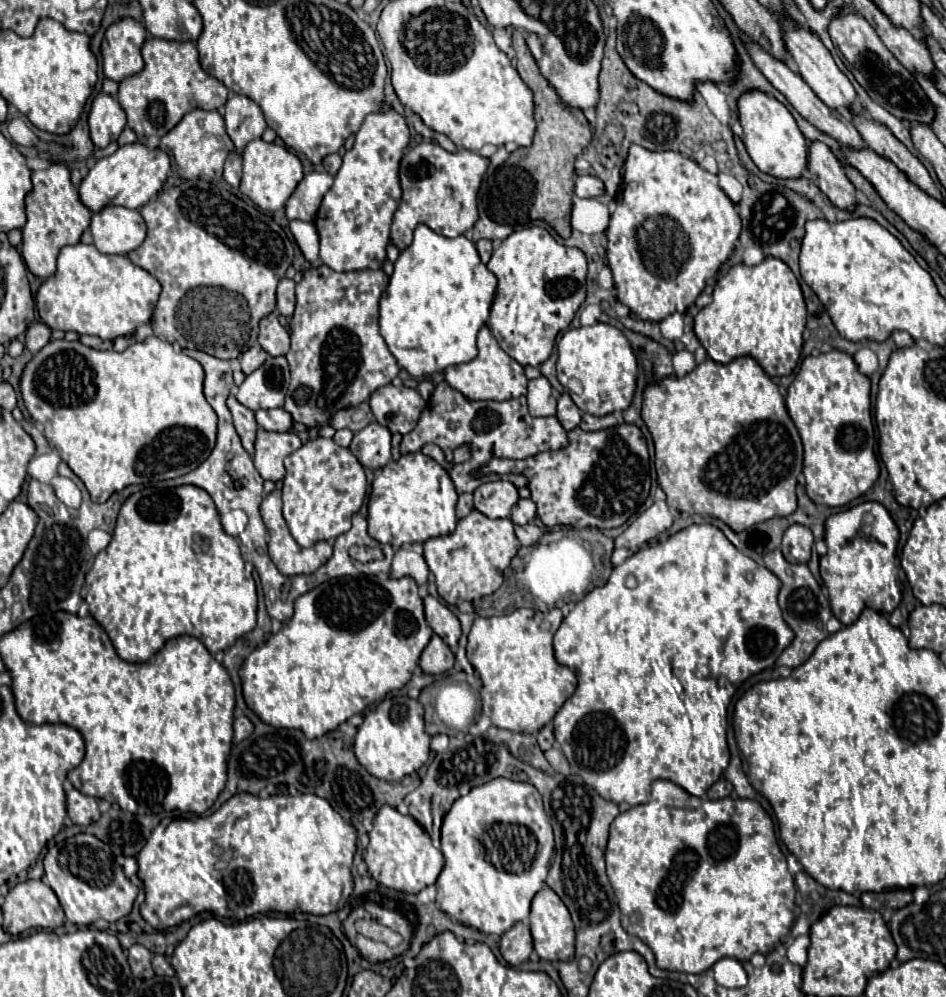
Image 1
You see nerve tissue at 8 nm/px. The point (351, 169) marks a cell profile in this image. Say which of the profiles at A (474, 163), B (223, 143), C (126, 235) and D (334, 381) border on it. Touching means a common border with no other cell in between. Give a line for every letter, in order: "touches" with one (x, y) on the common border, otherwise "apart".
A: touches (401, 194)
B: apart
C: apart
D: touches (348, 270)

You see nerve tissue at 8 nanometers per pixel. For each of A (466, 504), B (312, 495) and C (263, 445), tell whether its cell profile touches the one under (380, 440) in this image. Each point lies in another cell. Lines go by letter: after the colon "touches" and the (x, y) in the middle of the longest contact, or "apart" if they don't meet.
A: apart
B: touches (357, 458)
C: apart

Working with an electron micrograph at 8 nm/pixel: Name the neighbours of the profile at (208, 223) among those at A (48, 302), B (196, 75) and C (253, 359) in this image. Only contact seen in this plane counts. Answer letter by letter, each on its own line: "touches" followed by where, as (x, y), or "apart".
A: touches (153, 277)
B: apart
C: touches (245, 350)

